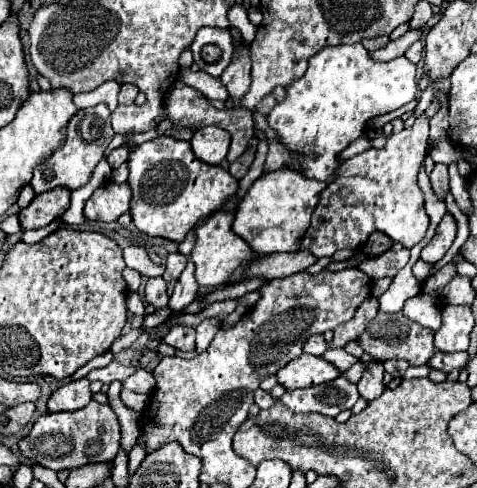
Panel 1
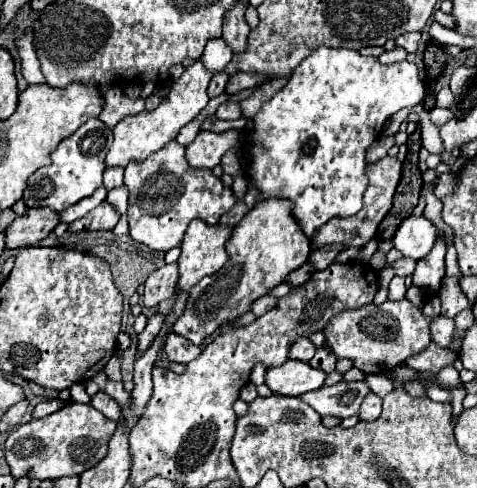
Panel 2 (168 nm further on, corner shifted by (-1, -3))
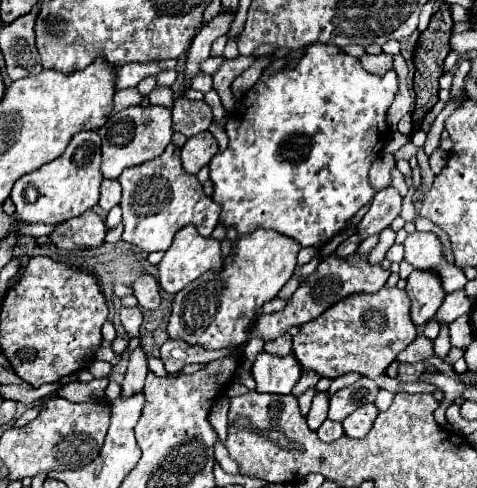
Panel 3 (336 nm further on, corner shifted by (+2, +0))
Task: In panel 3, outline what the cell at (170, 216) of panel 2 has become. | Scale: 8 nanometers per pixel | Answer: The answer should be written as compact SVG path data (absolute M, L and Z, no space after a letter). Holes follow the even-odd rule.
M171 142L165 152L149 160L147 164L139 164L133 168L125 168L119 176L123 186L123 196L119 206L123 208L123 240L139 246L145 252L167 250L173 242L173 236L187 224L193 224L201 236L211 236L217 226L221 204L211 200L205 194L203 184L197 176L189 174L181 166L181 150Z

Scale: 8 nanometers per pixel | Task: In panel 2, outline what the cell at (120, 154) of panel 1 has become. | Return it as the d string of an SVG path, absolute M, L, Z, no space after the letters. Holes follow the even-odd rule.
M122 167L106 169L106 171L104 171L104 187L106 187L108 191L114 189L114 187L120 187L120 185L122 185L122 173L124 173Z

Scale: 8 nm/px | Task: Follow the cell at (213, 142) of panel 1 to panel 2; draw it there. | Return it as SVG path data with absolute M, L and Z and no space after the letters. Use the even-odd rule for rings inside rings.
M234 129L224 133L200 131L186 147L186 159L194 169L214 169L228 149L240 147L240 137L240 131Z

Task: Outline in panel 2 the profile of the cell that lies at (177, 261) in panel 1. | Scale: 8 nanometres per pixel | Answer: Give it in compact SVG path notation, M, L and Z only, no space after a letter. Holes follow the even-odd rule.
M176 263L164 265L156 271L152 271L144 283L144 295L142 305L144 307L156 307L160 301L176 297L176 283L178 283L178 267Z

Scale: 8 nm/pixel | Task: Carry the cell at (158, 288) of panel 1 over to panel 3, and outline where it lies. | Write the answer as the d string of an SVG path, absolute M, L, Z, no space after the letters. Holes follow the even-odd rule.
M139 344L135 350L129 352L129 368L123 380L123 396L131 396L131 392L139 392L145 384L147 376L147 352L143 344Z

